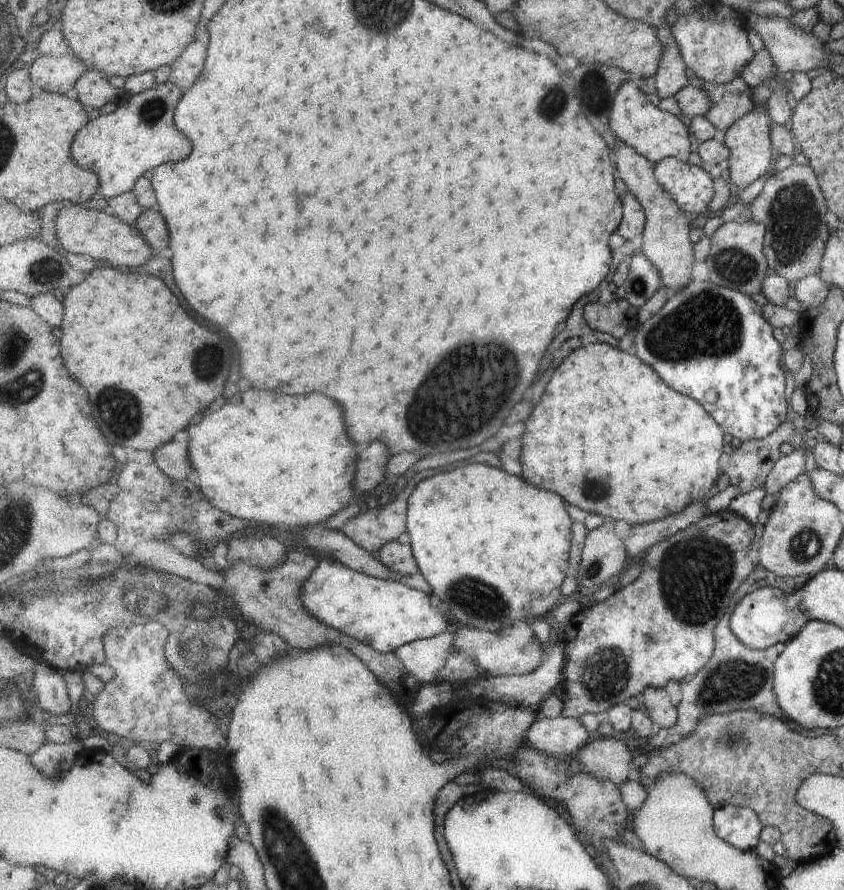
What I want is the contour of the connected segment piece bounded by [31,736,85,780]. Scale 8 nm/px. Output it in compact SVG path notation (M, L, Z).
M78 736L67 744L57 744L49 741L31 756L33 764L39 772L43 772L45 776L49 776L53 780L61 780L69 774L69 770L73 768L75 760L84 748L82 737Z

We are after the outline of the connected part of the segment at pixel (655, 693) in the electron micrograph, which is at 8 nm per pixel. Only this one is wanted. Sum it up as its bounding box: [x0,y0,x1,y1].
[643,688,678,728]

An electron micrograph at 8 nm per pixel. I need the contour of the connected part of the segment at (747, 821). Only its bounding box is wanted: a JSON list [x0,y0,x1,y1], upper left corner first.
[712,805,761,850]

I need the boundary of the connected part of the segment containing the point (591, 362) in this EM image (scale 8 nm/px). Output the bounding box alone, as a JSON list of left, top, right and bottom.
[520,342,723,525]

